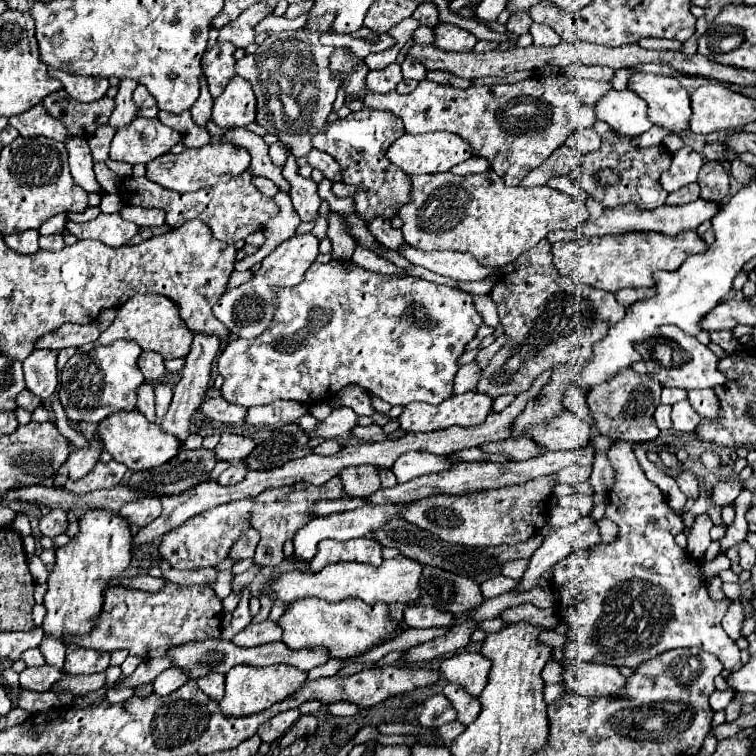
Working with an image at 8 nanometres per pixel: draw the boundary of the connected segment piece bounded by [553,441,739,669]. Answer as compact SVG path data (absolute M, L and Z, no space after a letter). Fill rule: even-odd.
M617 441L615 447L607 453L611 465L617 471L617 483L609 493L605 515L619 525L617 539L613 543L603 543L591 551L567 555L553 567L553 585L563 595L559 599L559 611L563 621L569 625L567 645L577 645L563 649L565 665L569 665L571 659L579 659L609 663L615 667L627 665L633 669L645 659L661 655L661 651L675 647L697 647L717 655L725 669L731 669L739 661L739 649L721 627L721 619L727 613L731 601L713 601L705 589L701 563L697 563L697 559L675 545L673 537L683 531L683 519L681 515L671 511L659 487L645 477L631 447L633 445L627 441Z

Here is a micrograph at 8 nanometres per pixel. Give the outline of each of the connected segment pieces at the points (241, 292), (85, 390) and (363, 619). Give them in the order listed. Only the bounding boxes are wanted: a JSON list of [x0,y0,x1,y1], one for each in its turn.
[[213,233,319,339],[59,341,143,423],[277,597,399,657]]

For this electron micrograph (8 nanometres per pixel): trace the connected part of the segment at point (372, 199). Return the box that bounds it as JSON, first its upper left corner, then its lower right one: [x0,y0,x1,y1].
[311,107,411,223]

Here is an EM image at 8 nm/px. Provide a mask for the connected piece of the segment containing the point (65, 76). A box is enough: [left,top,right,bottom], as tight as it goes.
[49,69,109,101]

